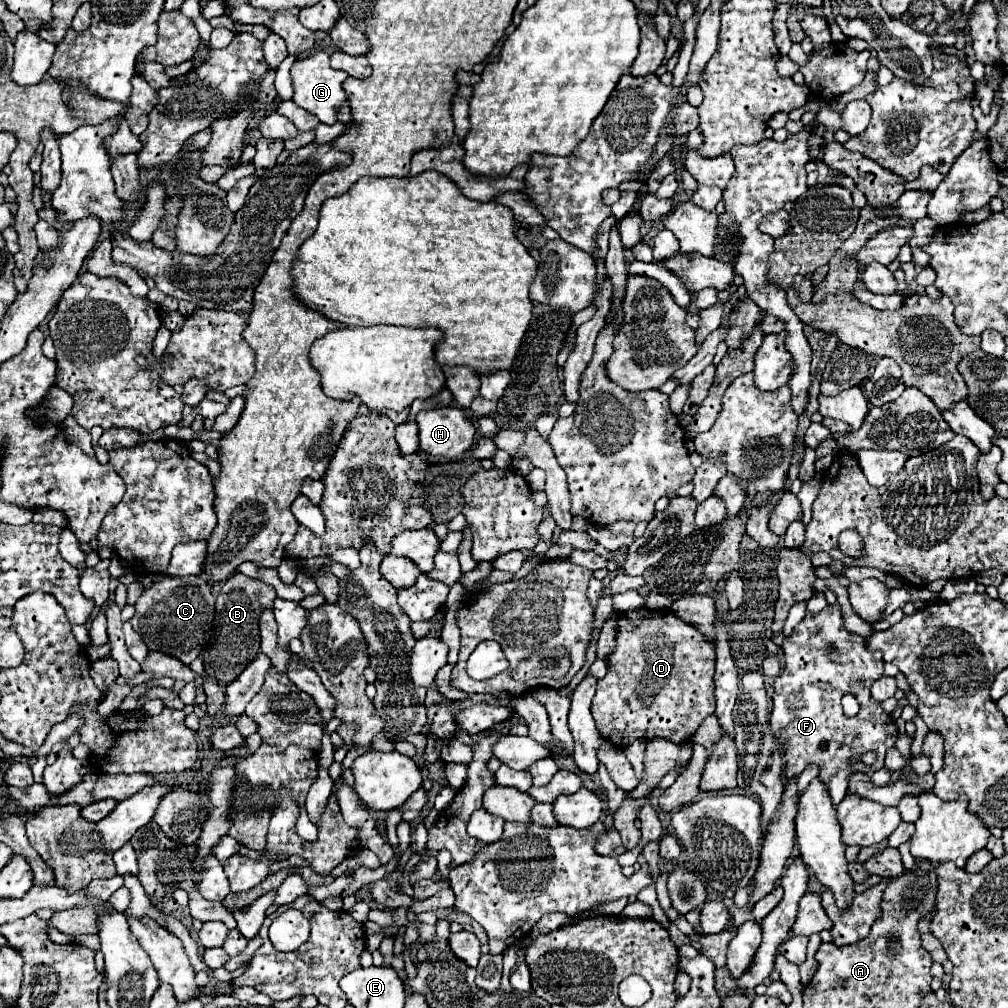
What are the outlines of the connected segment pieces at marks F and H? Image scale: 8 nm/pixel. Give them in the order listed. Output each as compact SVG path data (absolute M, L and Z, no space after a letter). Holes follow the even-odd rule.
M828 605L826 609L822 609L820 613L806 613L806 617L794 627L792 635L784 639L782 643L782 651L784 651L784 669L782 673L776 677L774 681L774 697L772 697L772 713L770 713L770 729L774 733L774 739L782 745L782 757L786 761L784 767L784 777L786 779L794 779L798 777L808 765L818 765L820 773L818 779L828 787L828 793L832 797L834 807L844 799L846 795L846 787L848 787L848 775L854 771L862 771L866 775L872 775L874 771L884 767L884 755L888 749L894 747L896 739L898 739L898 729L896 723L890 715L884 713L882 705L878 701L874 701L870 697L870 685L882 675L882 653L874 651L870 653L864 645L864 637L854 635L850 631L844 629L842 625L842 613L838 605ZM826 645L834 645L838 651L838 659L828 659L824 657L824 647ZM844 693L854 693L860 701L860 711L856 717L844 717L842 707L840 707L840 699ZM866 751L874 751L876 763L872 767L856 761L850 763L850 759L854 755L862 755Z
M440 407L416 415L420 451L432 457L458 459L474 441L474 425L460 407Z

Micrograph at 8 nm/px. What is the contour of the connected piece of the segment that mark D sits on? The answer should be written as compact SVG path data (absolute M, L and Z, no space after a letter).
M634 609L634 611L626 611L620 615L616 649L608 657L608 673L604 679L598 679L598 689L592 699L592 717L596 721L596 729L600 731L600 735L604 739L608 739L612 745L618 745L618 747L628 747L630 741L634 741L634 739L656 739L656 737L670 739L672 743L682 743L694 735L696 727L704 721L704 717L714 713L714 703L716 703L716 699L714 699L714 647L710 641L706 641L706 637L702 637L702 633L698 633L698 629L694 629L694 625L686 625L686 621L682 621L678 615L674 615L670 611Z

